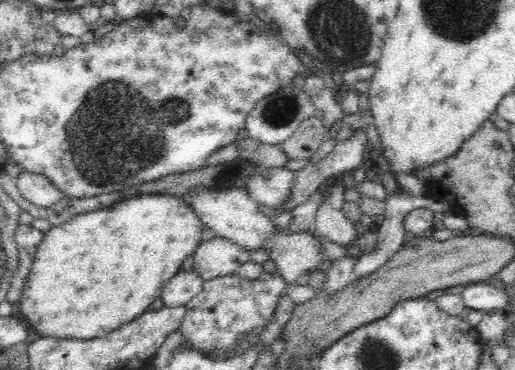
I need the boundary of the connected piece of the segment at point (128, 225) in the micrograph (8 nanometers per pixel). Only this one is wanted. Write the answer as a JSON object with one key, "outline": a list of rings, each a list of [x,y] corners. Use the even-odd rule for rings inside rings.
{"outline":[[[146,193],[140,196],[126,197],[126,199],[117,201],[111,206],[74,215],[62,225],[52,226],[44,234],[44,239],[38,243],[36,255],[34,255],[34,261],[32,261],[30,273],[28,279],[26,279],[26,285],[22,290],[22,297],[17,301],[20,307],[20,315],[28,319],[28,324],[32,325],[34,332],[39,333],[40,336],[76,340],[103,337],[110,331],[133,321],[138,315],[142,315],[153,301],[160,298],[161,289],[167,284],[167,281],[170,281],[171,277],[179,272],[182,263],[186,261],[187,257],[192,256],[199,246],[202,241],[203,229],[203,223],[189,203],[185,203],[181,196],[162,193]]]}

